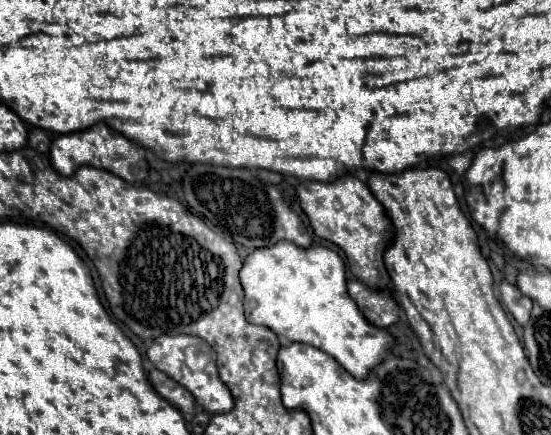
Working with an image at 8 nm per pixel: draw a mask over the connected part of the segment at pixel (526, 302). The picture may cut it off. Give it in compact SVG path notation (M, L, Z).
M502 282L500 284L500 300L502 300L502 304L508 308L508 312L514 316L514 320L520 326L524 326L530 320L530 312L532 312L534 302L528 296L524 296L518 290L518 286Z

